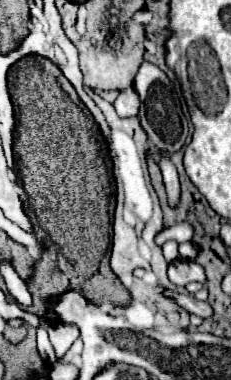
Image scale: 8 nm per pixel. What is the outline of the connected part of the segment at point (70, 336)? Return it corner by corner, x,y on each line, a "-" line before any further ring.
51,324
49,326
49,340
55,348
57,360
65,356
65,352
71,348
71,344
79,338
79,328
75,324

